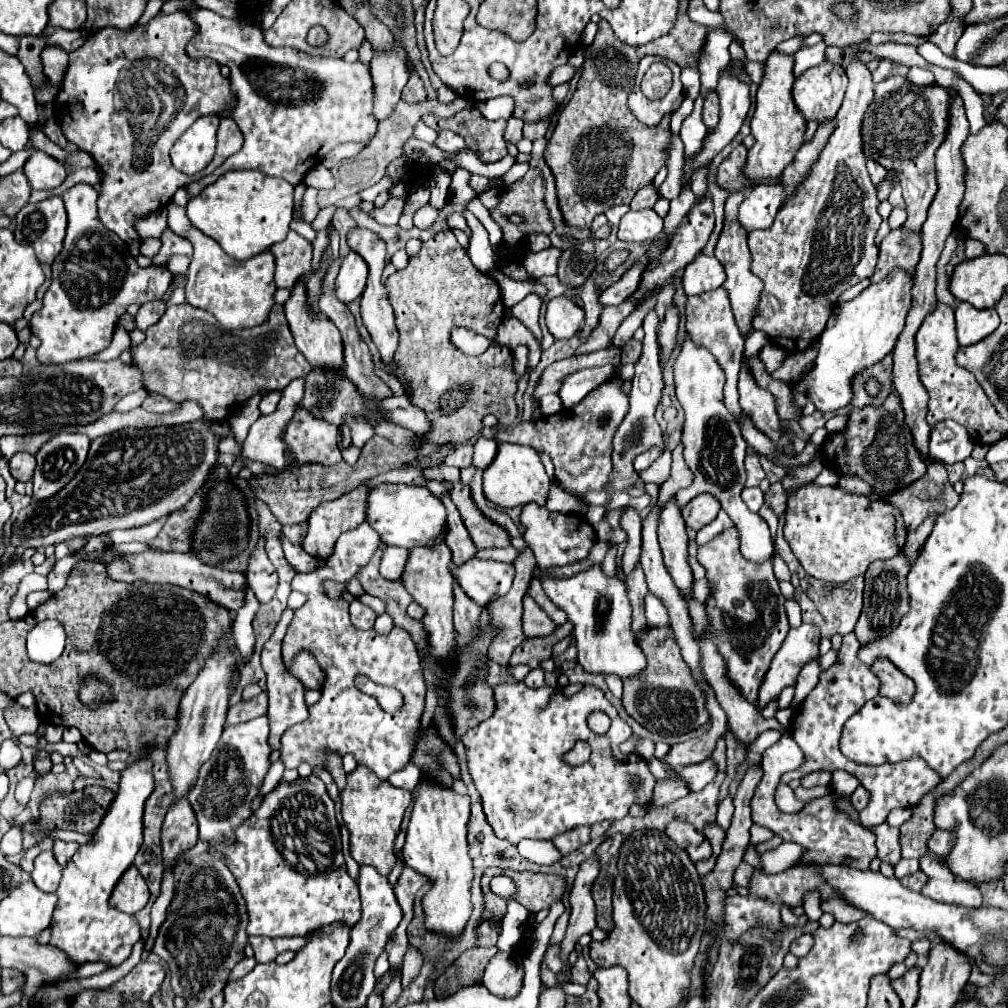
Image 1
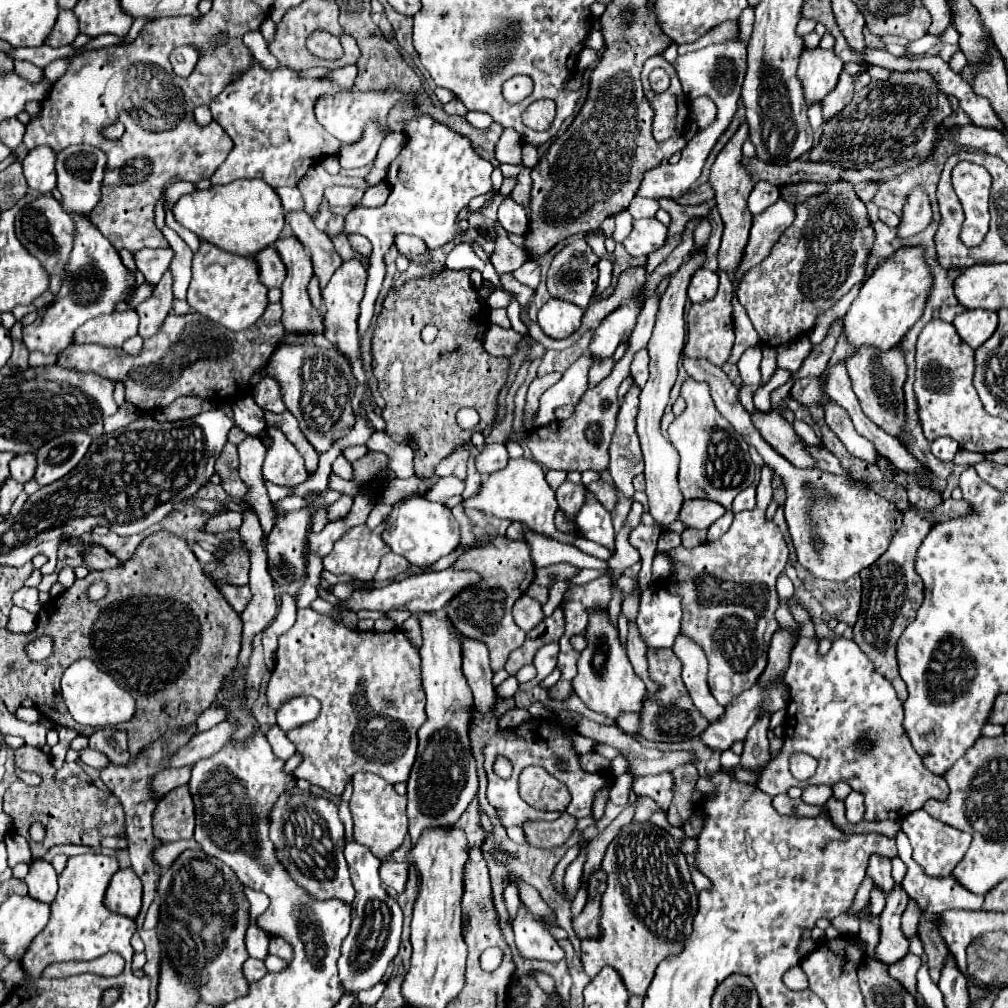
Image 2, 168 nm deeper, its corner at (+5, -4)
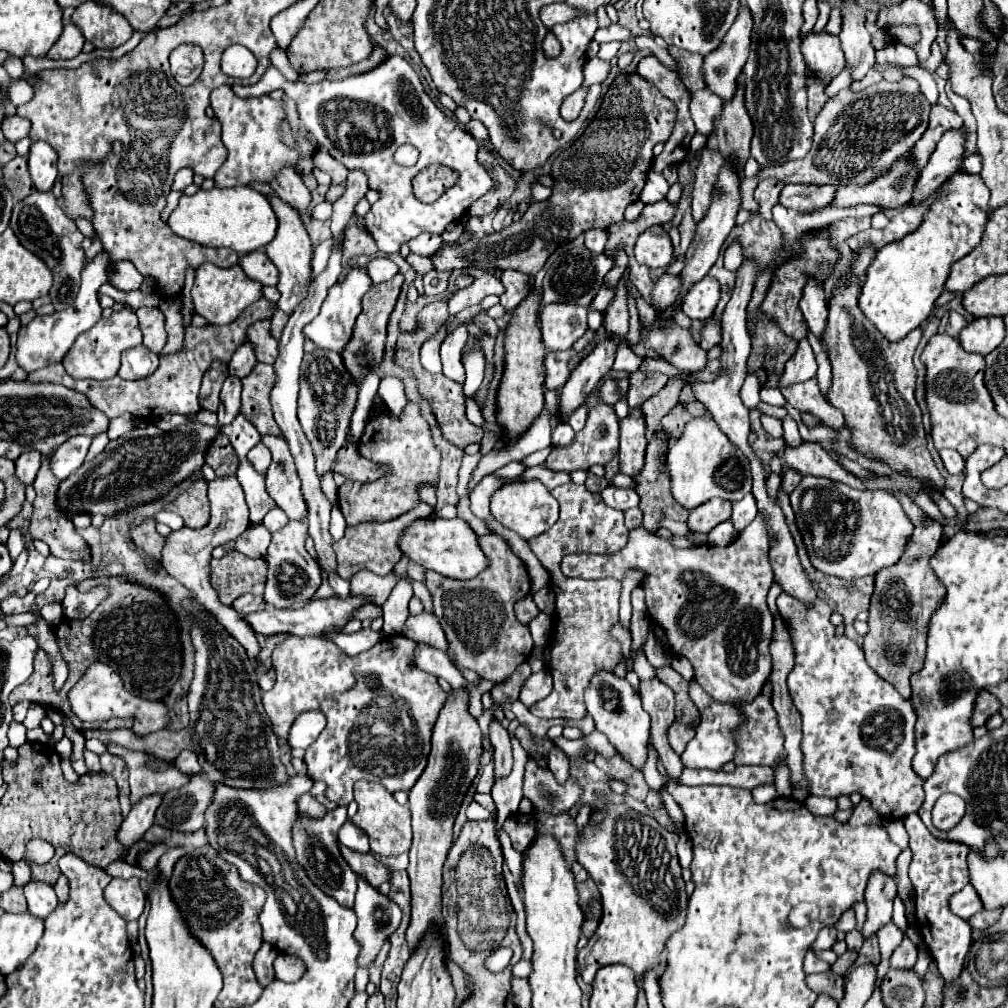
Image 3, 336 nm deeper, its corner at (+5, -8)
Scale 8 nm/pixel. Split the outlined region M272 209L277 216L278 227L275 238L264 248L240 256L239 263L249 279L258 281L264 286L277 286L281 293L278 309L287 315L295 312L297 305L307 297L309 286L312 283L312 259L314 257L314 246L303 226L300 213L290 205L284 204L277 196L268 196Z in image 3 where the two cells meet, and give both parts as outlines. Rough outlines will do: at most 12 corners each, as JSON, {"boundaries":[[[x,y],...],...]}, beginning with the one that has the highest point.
{"boundaries":[[[268,200],[278,227],[264,247],[291,316],[312,283],[314,246],[300,213]],[[264,248],[240,256],[247,277],[275,287],[277,267]]]}

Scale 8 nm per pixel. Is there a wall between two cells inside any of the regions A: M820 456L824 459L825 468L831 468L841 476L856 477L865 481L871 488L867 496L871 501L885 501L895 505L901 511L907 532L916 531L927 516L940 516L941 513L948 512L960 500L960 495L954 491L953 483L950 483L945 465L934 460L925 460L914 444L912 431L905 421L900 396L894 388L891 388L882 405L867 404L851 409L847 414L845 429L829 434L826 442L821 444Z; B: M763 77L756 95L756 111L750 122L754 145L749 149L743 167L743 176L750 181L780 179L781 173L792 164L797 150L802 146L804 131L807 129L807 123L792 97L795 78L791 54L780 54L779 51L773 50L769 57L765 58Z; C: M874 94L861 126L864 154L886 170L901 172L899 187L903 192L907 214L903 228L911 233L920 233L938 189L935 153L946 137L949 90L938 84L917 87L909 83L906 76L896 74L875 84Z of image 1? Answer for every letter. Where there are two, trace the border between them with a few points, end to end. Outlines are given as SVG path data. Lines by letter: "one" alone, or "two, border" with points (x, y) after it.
A: two, border (928, 461), (925, 473), (921, 477), (908, 486), (891, 493), (885, 500)
B: one
C: one

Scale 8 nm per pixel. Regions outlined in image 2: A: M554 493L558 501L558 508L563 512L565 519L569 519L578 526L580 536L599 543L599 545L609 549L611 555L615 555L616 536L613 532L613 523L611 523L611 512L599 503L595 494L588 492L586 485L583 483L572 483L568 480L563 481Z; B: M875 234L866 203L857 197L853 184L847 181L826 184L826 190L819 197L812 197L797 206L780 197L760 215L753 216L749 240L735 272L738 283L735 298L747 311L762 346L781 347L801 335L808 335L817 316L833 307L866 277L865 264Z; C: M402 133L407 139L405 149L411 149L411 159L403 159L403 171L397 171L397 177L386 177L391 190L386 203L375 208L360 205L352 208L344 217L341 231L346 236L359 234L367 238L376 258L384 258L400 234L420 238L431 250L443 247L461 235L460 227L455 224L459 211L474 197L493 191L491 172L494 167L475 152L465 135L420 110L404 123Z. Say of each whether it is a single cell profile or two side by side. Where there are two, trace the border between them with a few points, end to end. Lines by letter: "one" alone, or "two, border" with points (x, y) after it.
A: two, border (588, 492), (585, 496), (585, 502), (576, 513), (576, 523)
B: two, border (795, 206), (795, 215), (791, 224), (771, 246), (767, 255), (742, 277), (739, 284)
C: one

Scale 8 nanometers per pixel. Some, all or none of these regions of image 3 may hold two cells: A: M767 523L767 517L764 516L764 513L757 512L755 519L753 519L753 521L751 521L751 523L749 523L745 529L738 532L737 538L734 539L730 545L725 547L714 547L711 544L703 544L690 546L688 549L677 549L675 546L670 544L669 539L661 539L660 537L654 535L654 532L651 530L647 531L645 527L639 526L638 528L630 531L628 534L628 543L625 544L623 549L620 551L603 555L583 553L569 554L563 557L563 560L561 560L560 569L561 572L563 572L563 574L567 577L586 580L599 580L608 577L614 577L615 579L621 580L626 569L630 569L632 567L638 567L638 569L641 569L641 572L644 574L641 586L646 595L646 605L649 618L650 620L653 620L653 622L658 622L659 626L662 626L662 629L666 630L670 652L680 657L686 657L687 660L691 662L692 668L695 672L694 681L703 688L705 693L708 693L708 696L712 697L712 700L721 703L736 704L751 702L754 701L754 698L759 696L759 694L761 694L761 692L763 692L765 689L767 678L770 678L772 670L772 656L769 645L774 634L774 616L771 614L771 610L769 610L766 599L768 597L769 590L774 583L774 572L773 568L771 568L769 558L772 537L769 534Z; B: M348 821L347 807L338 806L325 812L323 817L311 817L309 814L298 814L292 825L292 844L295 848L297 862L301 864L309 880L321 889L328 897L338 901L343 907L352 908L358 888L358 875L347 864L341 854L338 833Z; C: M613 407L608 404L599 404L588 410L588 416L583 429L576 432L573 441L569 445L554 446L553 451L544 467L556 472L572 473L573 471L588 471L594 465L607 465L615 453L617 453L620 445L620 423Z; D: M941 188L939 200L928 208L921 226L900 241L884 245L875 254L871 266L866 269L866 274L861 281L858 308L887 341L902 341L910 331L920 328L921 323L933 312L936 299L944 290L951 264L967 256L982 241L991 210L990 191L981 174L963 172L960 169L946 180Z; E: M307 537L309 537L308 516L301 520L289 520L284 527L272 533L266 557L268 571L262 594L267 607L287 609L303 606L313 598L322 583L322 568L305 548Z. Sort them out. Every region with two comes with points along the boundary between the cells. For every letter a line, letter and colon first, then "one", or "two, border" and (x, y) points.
A: one
B: one
C: one
D: one
E: one

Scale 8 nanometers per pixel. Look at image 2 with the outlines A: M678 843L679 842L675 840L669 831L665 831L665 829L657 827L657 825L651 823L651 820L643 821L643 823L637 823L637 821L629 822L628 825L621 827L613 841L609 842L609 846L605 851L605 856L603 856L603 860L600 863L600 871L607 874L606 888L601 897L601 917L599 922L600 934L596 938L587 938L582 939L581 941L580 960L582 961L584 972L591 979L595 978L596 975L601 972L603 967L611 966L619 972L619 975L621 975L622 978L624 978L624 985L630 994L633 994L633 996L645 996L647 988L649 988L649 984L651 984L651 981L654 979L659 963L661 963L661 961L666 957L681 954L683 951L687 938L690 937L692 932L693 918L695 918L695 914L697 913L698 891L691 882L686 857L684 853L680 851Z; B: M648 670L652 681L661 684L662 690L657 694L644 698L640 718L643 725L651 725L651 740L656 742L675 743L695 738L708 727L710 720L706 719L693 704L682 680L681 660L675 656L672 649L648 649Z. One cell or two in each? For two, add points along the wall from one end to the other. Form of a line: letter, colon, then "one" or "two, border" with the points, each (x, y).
A: one
B: one

